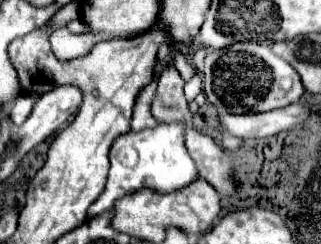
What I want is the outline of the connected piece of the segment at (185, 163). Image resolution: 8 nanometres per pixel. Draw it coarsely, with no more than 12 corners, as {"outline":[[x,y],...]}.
{"outline":[[188,122],[126,132],[110,148],[94,218],[140,188],[174,192],[198,178]]}

